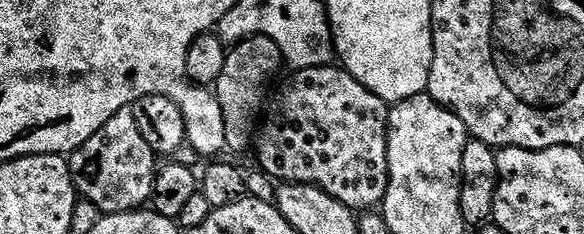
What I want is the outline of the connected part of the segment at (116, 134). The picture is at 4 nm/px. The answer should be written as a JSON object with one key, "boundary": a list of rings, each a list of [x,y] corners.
{"boundary":[[[123,108],[93,137],[91,143],[86,145],[85,153],[91,160],[99,156],[99,172],[107,176],[107,180],[115,188],[124,188],[127,192],[110,192],[103,184],[91,180],[87,185],[82,185],[81,192],[88,196],[97,207],[103,208],[104,213],[130,212],[148,203],[153,192],[153,184],[157,175],[157,153],[149,146],[145,134],[141,134],[139,122],[131,108]]]}

